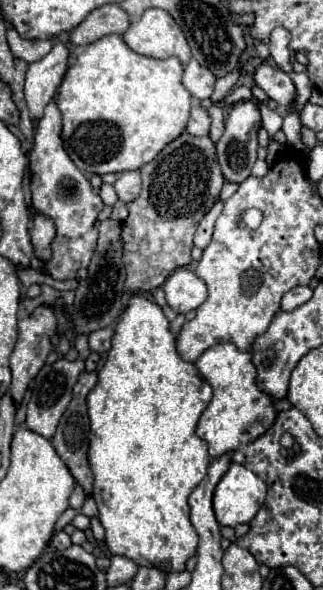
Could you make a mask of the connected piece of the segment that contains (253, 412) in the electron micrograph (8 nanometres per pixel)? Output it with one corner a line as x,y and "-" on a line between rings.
216,344
196,360
196,368
202,378
214,388
214,396
196,426
196,434
198,438
208,442
212,458
236,450
240,444
256,440
260,434
264,434
264,430
268,430
268,426
272,426
276,410
272,406
272,400
262,390
258,390
254,382
256,368
248,352
240,352
232,344

